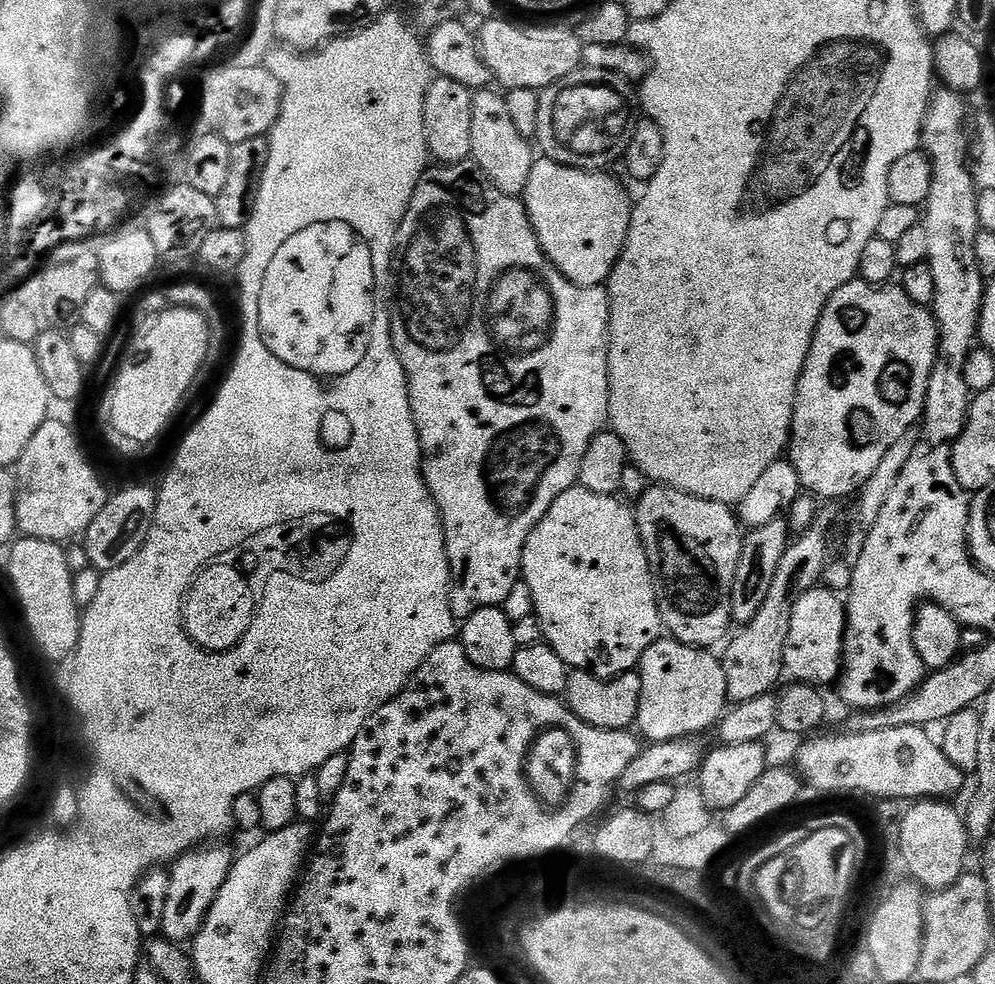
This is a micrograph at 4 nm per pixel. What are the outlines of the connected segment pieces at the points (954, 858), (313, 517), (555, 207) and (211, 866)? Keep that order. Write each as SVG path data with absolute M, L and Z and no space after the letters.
M917 800L900 818L901 850L906 858L907 875L924 890L949 888L966 872L964 863L970 847L968 831L963 815L948 804L951 803L944 800Z
M326 511L307 512L303 516L272 520L265 528L244 535L244 540L232 542L229 548L210 556L199 567L220 568L220 560L224 560L224 564L236 564L240 572L248 572L246 582L250 582L258 602L265 598L276 576L289 576L304 584L323 584L344 568L355 544L356 524L352 524L350 518Z
M547 158L537 159L533 163L522 197L524 209L528 211L542 250L553 266L570 282L583 288L598 288L612 275L628 237L634 207L633 197L628 197L628 192L623 187L625 185L615 175L604 170L587 172L584 168L567 168L564 164Z
M208 842L185 852L171 865L168 877L170 891L166 894L166 914L162 914L162 936L184 946L196 939L208 917L210 906L218 898L234 863L234 852L224 842Z

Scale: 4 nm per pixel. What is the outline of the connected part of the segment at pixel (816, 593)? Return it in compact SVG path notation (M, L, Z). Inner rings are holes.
M827 586L806 590L798 602L794 602L794 614L790 614L790 634L784 647L784 671L793 681L813 686L825 686L837 679L844 663L844 630L848 626L846 604L837 593Z

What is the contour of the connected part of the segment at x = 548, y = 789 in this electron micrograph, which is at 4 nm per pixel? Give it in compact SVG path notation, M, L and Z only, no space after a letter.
M548 724L524 748L520 762L520 776L524 790L536 802L540 812L560 814L572 806L572 796L580 778L580 746L572 732L562 724Z

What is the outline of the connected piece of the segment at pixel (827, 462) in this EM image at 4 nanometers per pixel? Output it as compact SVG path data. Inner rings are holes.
M859 278L852 280L842 290L834 290L834 294L826 302L822 310L822 318L816 323L816 333L810 346L810 354L806 358L806 366L800 375L800 381L796 387L796 401L794 402L794 414L792 415L792 438L788 441L786 449L787 459L791 460L794 470L798 470L800 487L805 493L813 492L824 500L840 500L843 496L855 497L860 488L878 470L882 463L882 457L890 451L890 446L906 434L906 430L917 427L924 415L924 403L926 402L926 390L930 382L932 367L936 361L936 345L940 343L940 329L936 327L936 321L929 309L923 304L916 304L904 293L903 287L877 286L867 284Z

